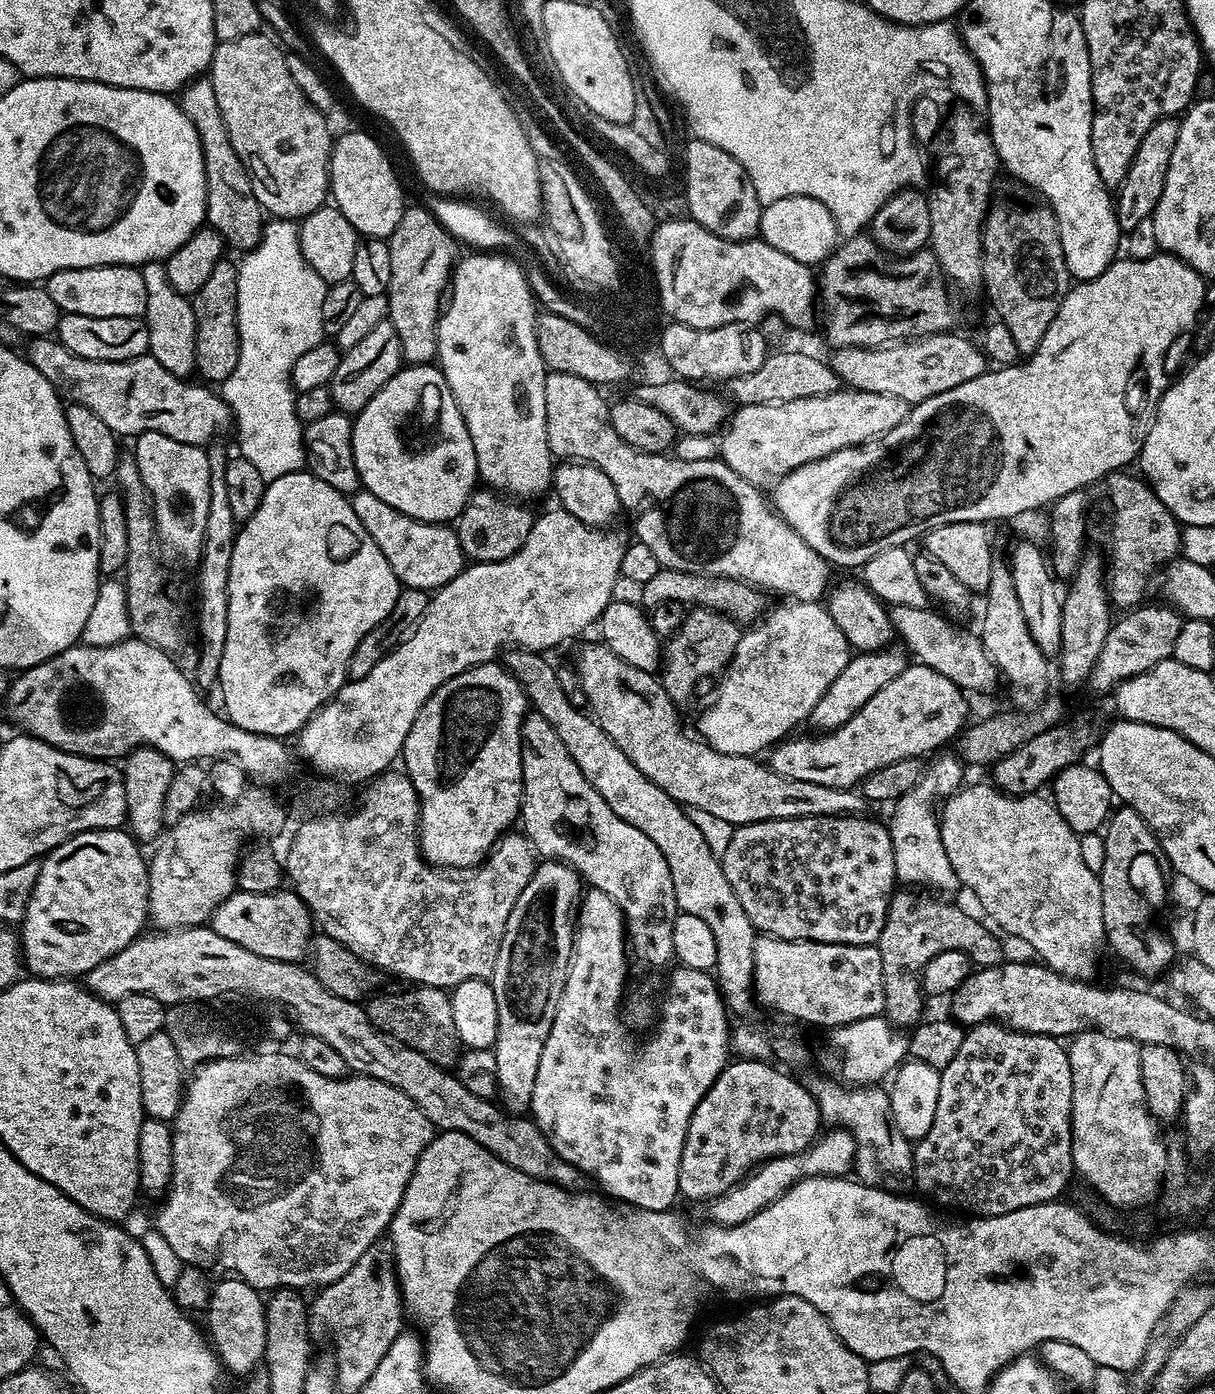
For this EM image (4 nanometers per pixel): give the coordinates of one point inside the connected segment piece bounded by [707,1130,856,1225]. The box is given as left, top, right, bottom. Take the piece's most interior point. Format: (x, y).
(834, 1154)

